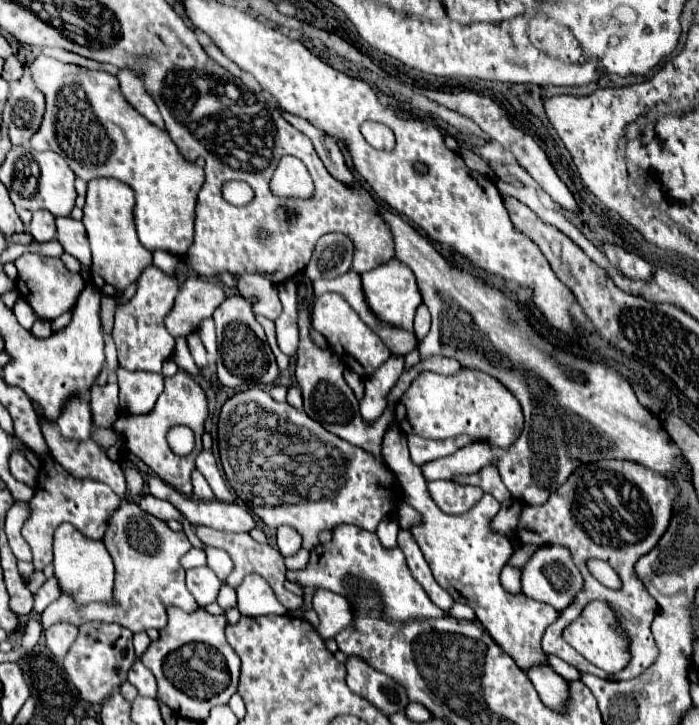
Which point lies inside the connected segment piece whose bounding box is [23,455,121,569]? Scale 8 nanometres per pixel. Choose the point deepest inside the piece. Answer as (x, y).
(59, 498)

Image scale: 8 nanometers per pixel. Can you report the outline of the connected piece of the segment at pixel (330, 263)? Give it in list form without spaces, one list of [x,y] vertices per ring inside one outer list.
[[[327,233],[317,241],[313,257],[305,267],[305,275],[311,281],[335,279],[351,269],[351,255],[353,243],[349,241],[349,237],[341,233]]]

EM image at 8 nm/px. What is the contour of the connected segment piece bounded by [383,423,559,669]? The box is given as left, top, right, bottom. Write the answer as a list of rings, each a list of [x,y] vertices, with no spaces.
[[[395,423],[387,429],[383,437],[383,457],[401,485],[403,501],[409,499],[409,505],[413,505],[413,509],[421,513],[421,525],[413,525],[413,529],[409,531],[417,541],[417,545],[421,547],[423,557],[429,563],[435,581],[443,589],[447,589],[451,597],[453,593],[459,593],[459,599],[475,609],[477,619],[483,623],[483,627],[489,631],[495,643],[501,645],[505,653],[509,653],[521,669],[529,669],[533,665],[545,663],[541,637],[545,629],[557,619],[559,613],[547,603],[533,601],[523,593],[517,595],[507,593],[501,587],[499,573],[505,567],[509,555],[513,553],[511,541],[489,529],[489,521],[497,515],[501,503],[491,493],[485,493],[481,501],[473,505],[471,511],[467,513],[461,515],[443,513],[429,497],[427,481],[421,469],[409,457],[407,437],[405,433],[401,433],[401,429]]]

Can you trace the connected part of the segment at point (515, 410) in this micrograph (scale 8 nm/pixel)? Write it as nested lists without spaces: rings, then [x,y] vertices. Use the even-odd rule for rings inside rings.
[[[461,369],[455,377],[439,373],[419,373],[413,385],[401,397],[405,405],[405,419],[414,433],[425,439],[448,439],[453,435],[469,435],[475,441],[487,441],[497,447],[509,447],[521,435],[521,405],[519,401],[493,377]]]

